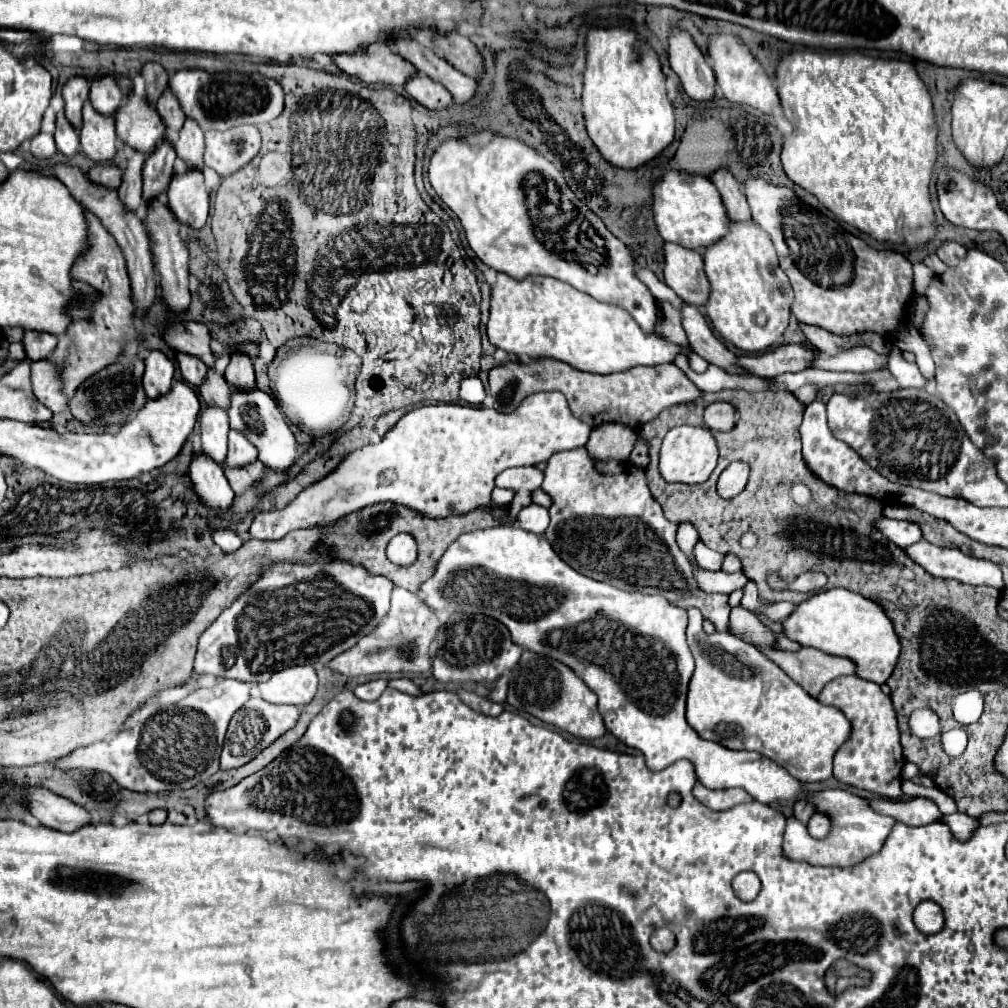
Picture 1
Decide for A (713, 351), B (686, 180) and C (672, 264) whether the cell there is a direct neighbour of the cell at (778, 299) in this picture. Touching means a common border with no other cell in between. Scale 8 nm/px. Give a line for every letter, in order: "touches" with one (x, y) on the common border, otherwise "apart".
A: touches (715, 332)
B: touches (720, 239)
C: touches (706, 277)

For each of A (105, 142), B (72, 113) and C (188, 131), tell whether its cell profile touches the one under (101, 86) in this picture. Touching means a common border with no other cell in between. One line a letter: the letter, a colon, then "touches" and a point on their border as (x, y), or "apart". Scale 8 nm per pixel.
A: touches (97, 110)
B: touches (88, 89)
C: apart

